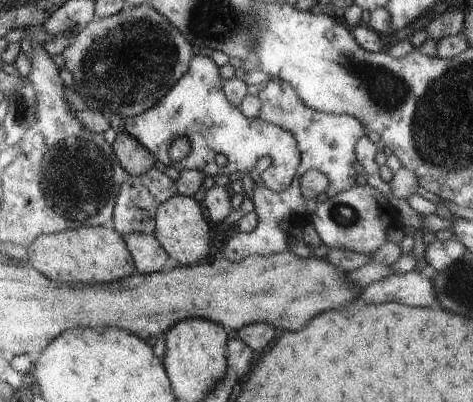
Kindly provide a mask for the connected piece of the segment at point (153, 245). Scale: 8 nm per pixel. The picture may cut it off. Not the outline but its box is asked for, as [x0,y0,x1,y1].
[123,233,170,273]

